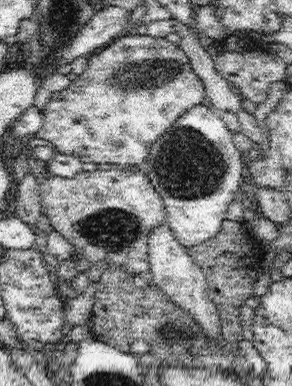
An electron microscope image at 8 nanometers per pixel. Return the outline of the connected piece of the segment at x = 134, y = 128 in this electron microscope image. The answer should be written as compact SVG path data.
M125 33L122 36L118 36L103 49L88 55L85 70L80 75L71 76L70 85L67 88L44 97L44 122L42 122L40 130L34 134L34 140L38 143L49 143L58 153L74 155L83 163L118 164L118 166L134 166L135 164L142 167L150 154L151 144L154 144L161 134L166 133L170 126L178 121L192 106L202 104L205 97L205 88L202 81L192 70L188 55L180 50L178 44L174 45L165 38L152 38L147 34L130 35Z

